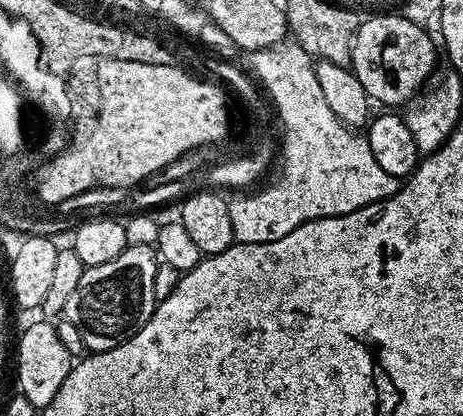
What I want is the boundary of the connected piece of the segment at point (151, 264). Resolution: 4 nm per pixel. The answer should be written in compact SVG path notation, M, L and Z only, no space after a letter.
M129 244L114 260L85 269L74 296L66 304L63 317L70 324L80 327L82 340L89 351L113 350L133 338L149 322L156 311L154 276L158 255L151 245Z

